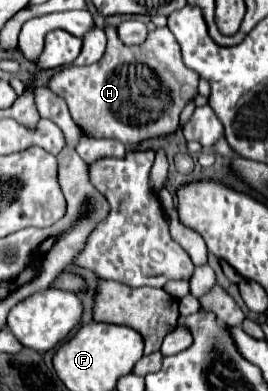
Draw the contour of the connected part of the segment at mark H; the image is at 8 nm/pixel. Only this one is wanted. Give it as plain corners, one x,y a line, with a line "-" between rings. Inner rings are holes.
106,26
104,32
108,36
108,46
102,62
96,62
94,66
86,68
70,68
68,72
56,72
50,78
48,88
66,100
74,122
80,128
84,128
84,132
94,134
96,138
114,136
122,144
136,146
146,138
172,134
178,128
182,108
198,94
198,74
184,66
178,42
174,42
174,36
170,34
168,28
156,28
154,32
150,32
150,38
142,46
122,44
116,26

